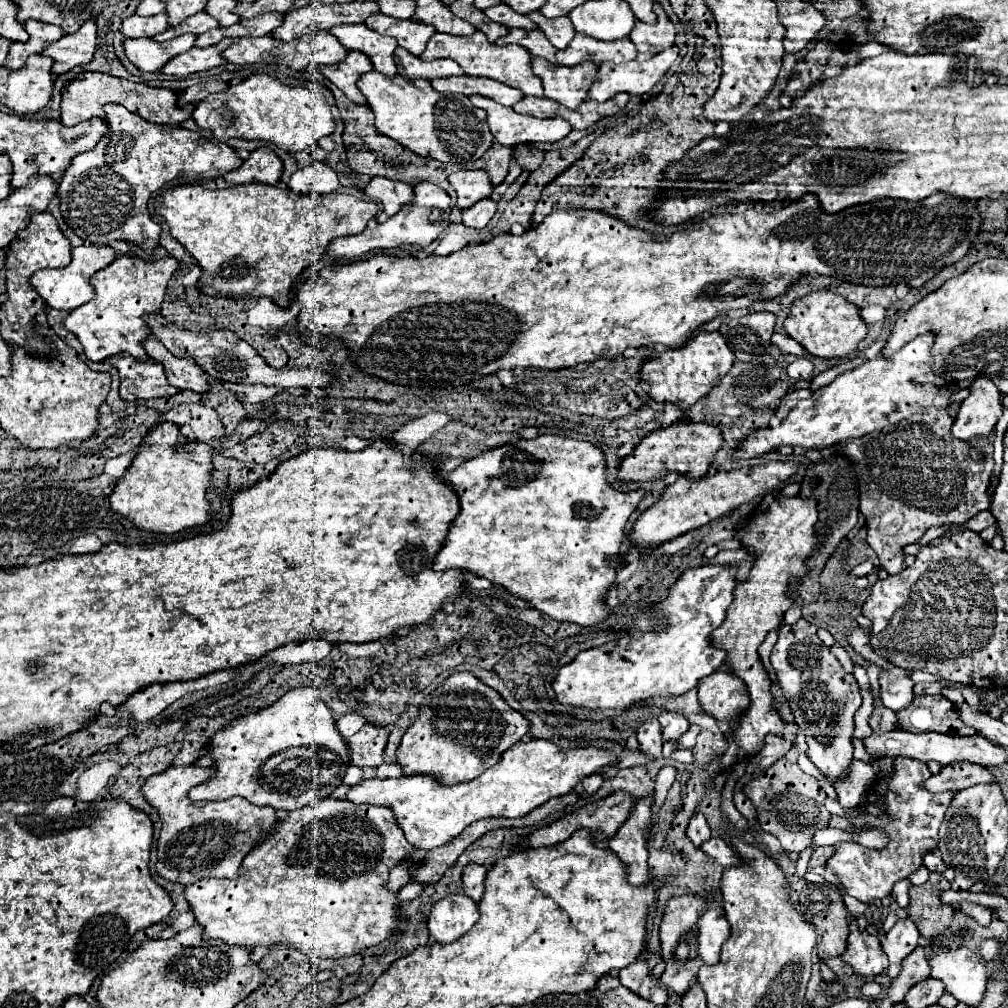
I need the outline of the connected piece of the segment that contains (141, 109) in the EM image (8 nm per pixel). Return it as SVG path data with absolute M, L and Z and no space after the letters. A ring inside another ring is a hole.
M81 72L81 74L75 76L75 80L71 80L61 90L61 122L65 126L75 126L75 124L81 124L81 122L95 118L95 116L103 118L103 106L107 102L121 104L127 110L143 116L147 122L173 124L173 126L191 118L193 108L195 108L193 104L179 106L175 92L167 90L167 88L153 88L153 86L147 86L147 84L131 82L131 80L125 80L125 78L115 78L111 74L101 74L101 72Z

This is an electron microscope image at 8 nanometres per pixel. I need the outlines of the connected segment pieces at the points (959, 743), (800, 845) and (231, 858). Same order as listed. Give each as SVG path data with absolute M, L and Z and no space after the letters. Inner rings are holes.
M893 730L881 736L867 736L865 738L865 748L869 754L875 756L907 756L907 758L915 758L921 762L939 762L939 764L949 764L949 762L973 762L983 767L999 766L1006 761L1007 750L1003 746L995 746L993 742L987 742L987 738L983 738L981 734L969 736L969 738L959 738L959 736L951 736L951 734L935 734L935 732L923 732L923 734L911 734L907 730Z
M785 758L771 764L761 776L753 778L741 790L755 804L763 830L777 836L785 852L803 852L811 844L811 834L829 822L829 812L823 806L825 792L819 782Z
M169 766L163 774L147 778L143 796L157 808L163 828L157 842L157 872L177 884L189 886L201 878L237 878L243 858L253 850L257 838L277 822L271 806L255 806L243 798L192 801L187 794L193 786L211 780L215 766Z

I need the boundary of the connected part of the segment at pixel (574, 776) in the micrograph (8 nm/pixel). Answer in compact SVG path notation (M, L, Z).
M523 738L521 742L511 746L511 750L505 750L499 762L475 780L455 786L443 786L441 782L435 782L435 778L423 774L399 776L391 780L373 778L355 784L347 792L347 800L367 802L375 806L391 806L407 840L415 848L431 850L459 836L461 830L465 830L475 820L491 816L521 818L547 800L569 794L577 782L597 774L601 768L613 762L615 754L611 750L595 746L563 750L551 740Z

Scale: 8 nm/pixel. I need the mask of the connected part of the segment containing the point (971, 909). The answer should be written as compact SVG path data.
M962 902L960 909L963 913L974 918L981 926L987 927L992 921L993 914L989 908L974 903Z

